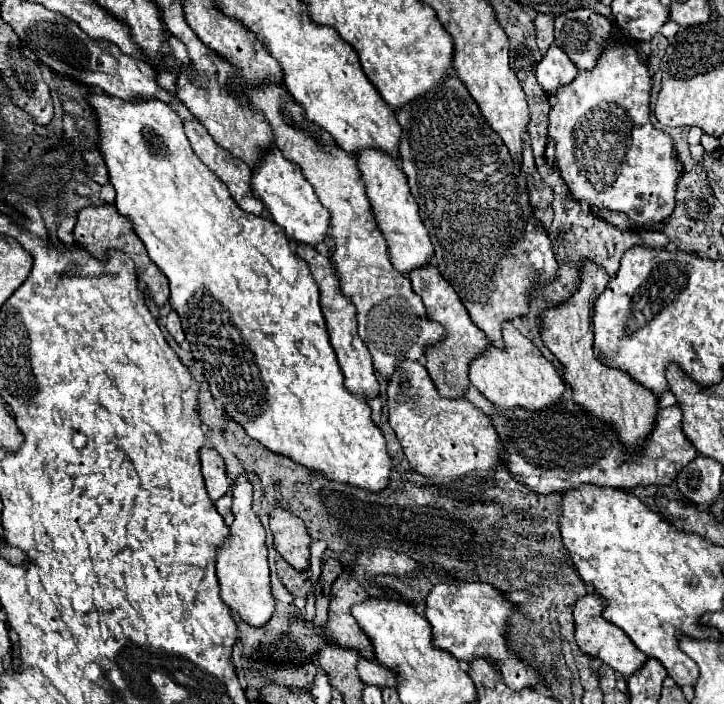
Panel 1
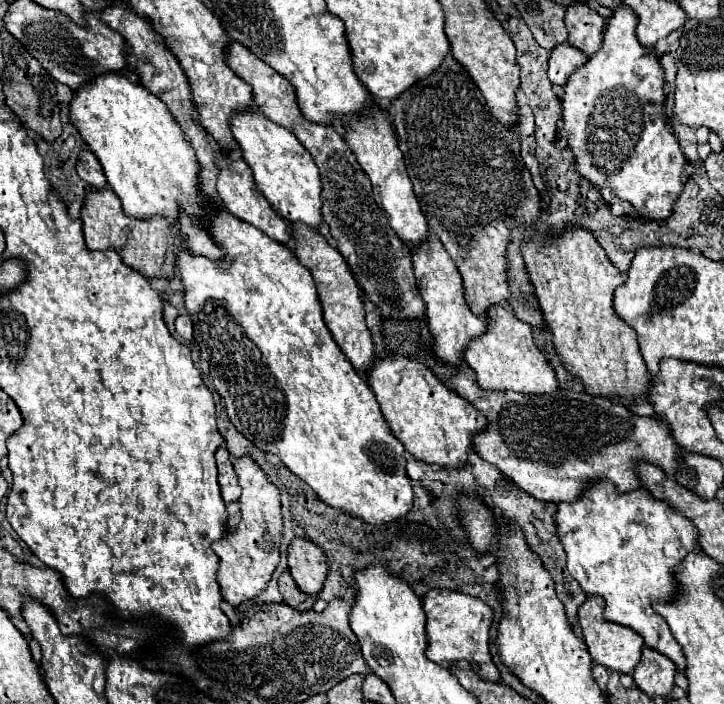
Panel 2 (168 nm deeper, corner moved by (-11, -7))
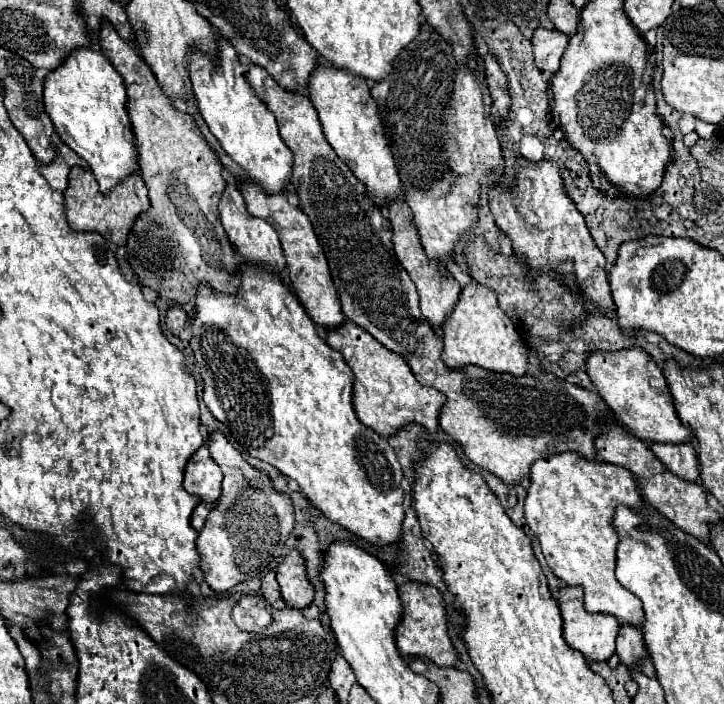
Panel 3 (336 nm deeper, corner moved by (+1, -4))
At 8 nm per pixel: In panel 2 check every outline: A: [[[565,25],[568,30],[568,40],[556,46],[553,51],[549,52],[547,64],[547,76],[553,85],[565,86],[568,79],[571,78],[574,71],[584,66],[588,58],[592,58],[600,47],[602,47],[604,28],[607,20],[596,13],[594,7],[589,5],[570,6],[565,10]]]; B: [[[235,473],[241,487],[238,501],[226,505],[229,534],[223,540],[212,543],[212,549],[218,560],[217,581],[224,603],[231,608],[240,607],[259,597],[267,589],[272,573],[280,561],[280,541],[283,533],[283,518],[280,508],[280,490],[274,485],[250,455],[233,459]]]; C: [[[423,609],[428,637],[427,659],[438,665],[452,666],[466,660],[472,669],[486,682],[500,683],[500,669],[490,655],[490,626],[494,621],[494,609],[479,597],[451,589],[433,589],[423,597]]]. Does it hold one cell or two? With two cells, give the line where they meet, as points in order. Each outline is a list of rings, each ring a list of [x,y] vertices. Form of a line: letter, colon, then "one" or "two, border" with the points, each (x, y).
A: two, border (566, 42), (580, 50), (587, 58)
B: two, border (238, 500), (241, 518), (237, 528), (229, 533)
C: one

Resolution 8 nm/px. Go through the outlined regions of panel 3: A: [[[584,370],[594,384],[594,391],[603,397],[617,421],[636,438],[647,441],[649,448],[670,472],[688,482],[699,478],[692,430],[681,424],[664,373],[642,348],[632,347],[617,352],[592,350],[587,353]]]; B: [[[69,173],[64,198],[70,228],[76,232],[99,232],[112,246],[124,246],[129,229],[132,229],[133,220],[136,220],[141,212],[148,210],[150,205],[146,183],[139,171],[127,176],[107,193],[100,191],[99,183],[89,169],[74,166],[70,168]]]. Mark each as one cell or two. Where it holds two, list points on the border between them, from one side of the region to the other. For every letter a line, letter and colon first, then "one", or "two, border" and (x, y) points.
A: two, border (691, 442), (684, 440), (677, 443), (668, 441), (651, 441), (648, 443)
B: one

